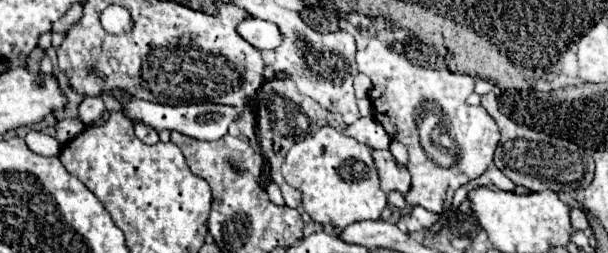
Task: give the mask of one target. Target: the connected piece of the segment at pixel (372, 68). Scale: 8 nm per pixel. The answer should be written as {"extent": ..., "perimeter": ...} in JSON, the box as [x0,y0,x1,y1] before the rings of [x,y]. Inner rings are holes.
{"extent":[356,24,500,212],"perimeter":[[[386,24],[374,32],[364,50],[356,52],[356,64],[358,72],[372,80],[370,100],[374,118],[384,126],[392,142],[400,142],[408,148],[412,186],[406,194],[406,202],[442,212],[450,208],[452,196],[460,186],[466,186],[492,164],[500,132],[494,118],[482,106],[466,104],[476,84],[472,76],[418,66],[408,58],[408,48],[412,46],[422,46],[414,34],[406,28]],[[444,112],[470,112],[470,124],[450,124]]]}

